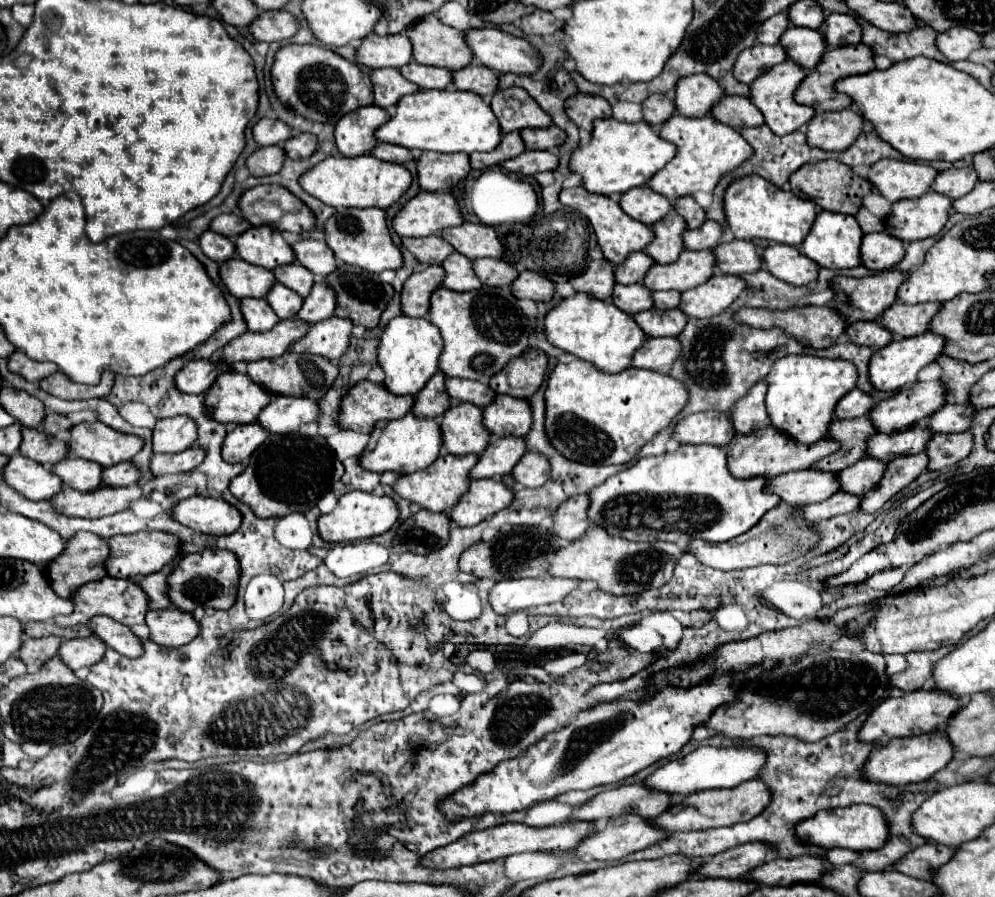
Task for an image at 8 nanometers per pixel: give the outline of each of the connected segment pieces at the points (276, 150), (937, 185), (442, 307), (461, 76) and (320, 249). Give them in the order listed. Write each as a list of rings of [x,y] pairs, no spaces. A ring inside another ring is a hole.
[[[265,146],[255,150],[247,158],[247,168],[251,176],[269,176],[277,174],[283,168],[283,162],[285,162],[283,146]]]
[[[965,166],[965,168],[949,168],[939,172],[939,176],[933,182],[933,190],[945,196],[961,198],[967,192],[971,192],[975,188],[975,184],[979,182],[979,176],[975,172],[973,166]]]
[[[443,286],[437,288],[431,296],[429,320],[441,330],[445,342],[439,358],[439,370],[451,378],[471,378],[479,382],[489,382],[489,378],[495,376],[501,368],[505,368],[511,358],[521,356],[529,346],[531,328],[529,328],[529,318],[519,308],[515,308],[515,304],[517,298],[511,294],[509,286],[507,288],[481,286],[479,290],[469,290],[469,292],[455,292]]]
[[[469,64],[469,66],[453,72],[453,84],[459,90],[469,90],[469,92],[477,92],[481,96],[487,96],[487,94],[497,92],[499,76],[487,66]]]
[[[303,238],[301,242],[297,242],[293,246],[297,262],[303,264],[307,270],[311,270],[317,276],[329,276],[331,272],[335,272],[337,264],[335,264],[335,256],[331,252],[331,248],[325,242],[315,242],[313,238]]]

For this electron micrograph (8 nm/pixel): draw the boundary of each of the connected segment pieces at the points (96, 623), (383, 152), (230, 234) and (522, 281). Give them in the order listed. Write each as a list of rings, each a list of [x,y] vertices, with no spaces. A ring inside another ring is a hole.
[[[97,616],[95,620],[89,620],[87,626],[93,628],[93,634],[97,638],[101,638],[109,648],[123,656],[137,658],[145,652],[141,640],[125,624],[117,624],[109,616]]]
[[[377,144],[377,148],[371,154],[377,156],[379,160],[397,162],[397,164],[405,164],[405,162],[413,160],[413,156],[411,156],[411,152],[407,148],[395,146],[395,144]]]
[[[221,214],[211,222],[211,230],[219,232],[227,238],[237,238],[239,234],[243,234],[249,228],[251,228],[251,224],[237,214]]]
[[[525,270],[513,282],[513,292],[517,298],[529,298],[535,302],[551,302],[555,294],[555,282],[539,272]]]

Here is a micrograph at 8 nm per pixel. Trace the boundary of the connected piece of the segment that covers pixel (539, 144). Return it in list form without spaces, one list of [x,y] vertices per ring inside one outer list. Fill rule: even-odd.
[[[557,126],[539,128],[539,130],[527,128],[521,134],[523,134],[523,142],[527,150],[553,150],[553,148],[559,148],[567,140],[567,134]]]

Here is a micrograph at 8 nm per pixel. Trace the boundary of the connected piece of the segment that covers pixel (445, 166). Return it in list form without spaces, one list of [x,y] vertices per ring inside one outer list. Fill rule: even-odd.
[[[423,152],[423,156],[417,160],[421,190],[431,192],[457,186],[467,178],[469,170],[471,170],[469,156],[463,152],[457,154]]]

